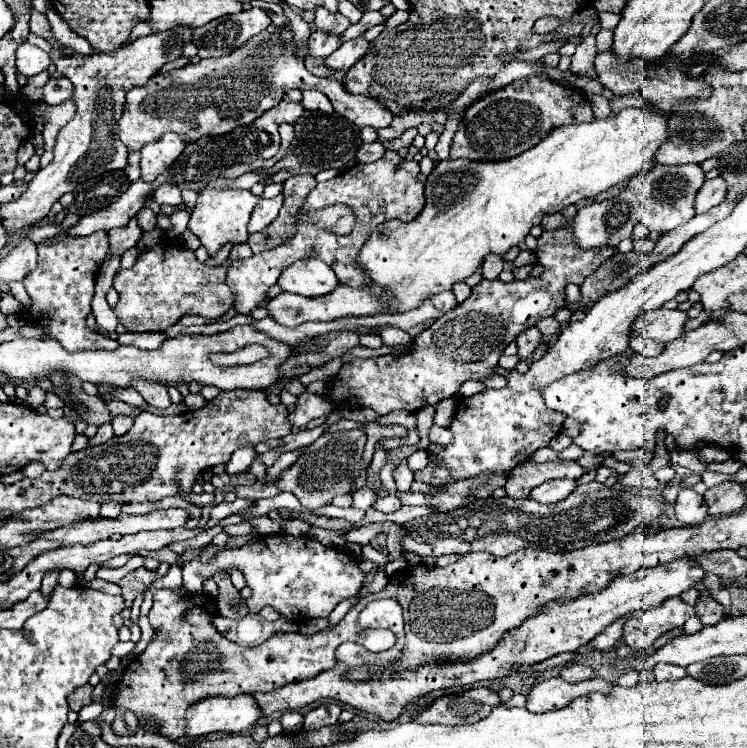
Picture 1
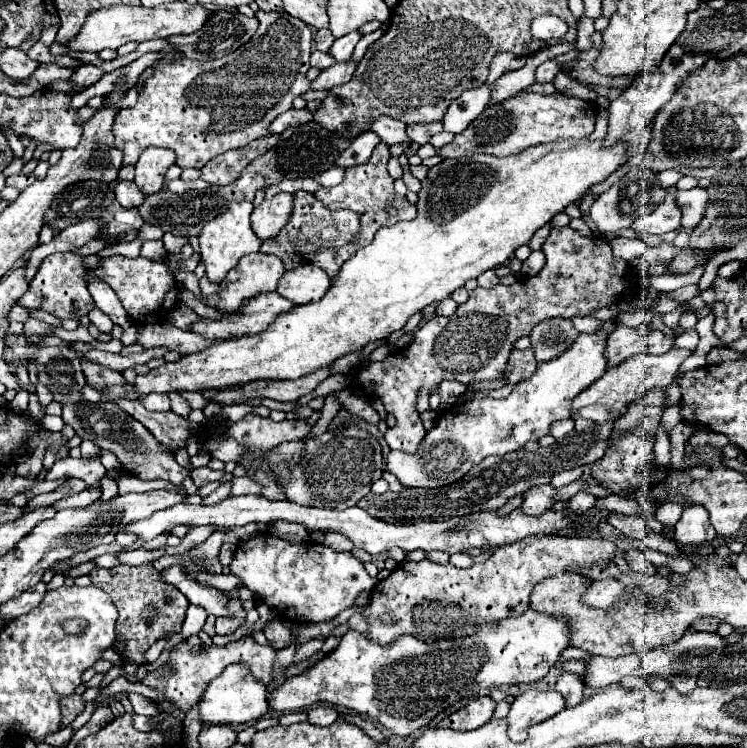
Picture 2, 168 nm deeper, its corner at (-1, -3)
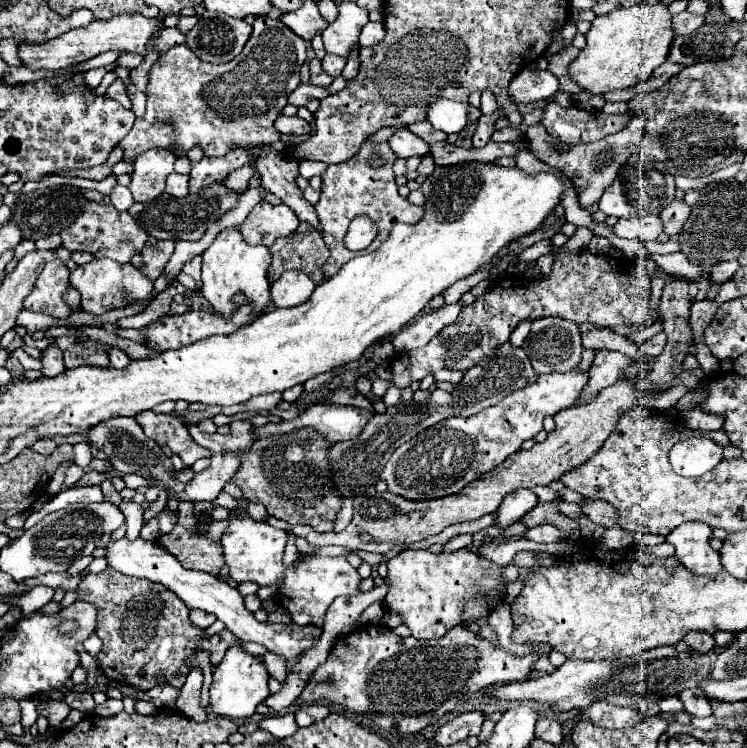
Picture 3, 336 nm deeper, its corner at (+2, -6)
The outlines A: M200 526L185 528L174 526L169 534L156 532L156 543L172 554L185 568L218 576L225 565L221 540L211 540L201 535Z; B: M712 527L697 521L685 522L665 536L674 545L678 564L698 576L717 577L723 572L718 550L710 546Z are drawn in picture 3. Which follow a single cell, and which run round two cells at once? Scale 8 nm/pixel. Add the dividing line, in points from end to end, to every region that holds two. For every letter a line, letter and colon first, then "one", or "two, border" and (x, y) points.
A: one
B: one

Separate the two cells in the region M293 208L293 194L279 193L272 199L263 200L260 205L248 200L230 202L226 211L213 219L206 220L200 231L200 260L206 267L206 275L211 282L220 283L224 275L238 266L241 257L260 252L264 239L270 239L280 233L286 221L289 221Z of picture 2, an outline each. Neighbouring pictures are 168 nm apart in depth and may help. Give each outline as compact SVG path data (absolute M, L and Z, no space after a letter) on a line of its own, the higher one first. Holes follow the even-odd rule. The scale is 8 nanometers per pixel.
M279 193L272 199L256 205L250 215L250 224L258 239L270 239L280 233L289 221L293 208L293 194Z
M248 200L230 202L226 211L221 212L213 219L206 220L200 231L199 245L201 249L200 260L206 267L206 275L211 282L220 283L224 275L233 267L238 266L241 257L250 253L260 252L262 239L258 239L250 224L250 215L254 203Z

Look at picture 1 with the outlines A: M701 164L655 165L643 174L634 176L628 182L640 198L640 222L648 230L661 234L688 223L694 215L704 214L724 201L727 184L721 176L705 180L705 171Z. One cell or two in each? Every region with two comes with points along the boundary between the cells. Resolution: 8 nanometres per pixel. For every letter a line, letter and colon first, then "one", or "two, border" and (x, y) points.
A: two, border (705, 180), (694, 196), (693, 207), (695, 214)

